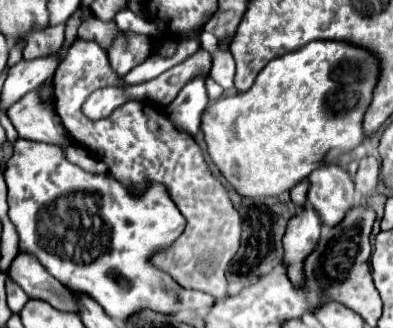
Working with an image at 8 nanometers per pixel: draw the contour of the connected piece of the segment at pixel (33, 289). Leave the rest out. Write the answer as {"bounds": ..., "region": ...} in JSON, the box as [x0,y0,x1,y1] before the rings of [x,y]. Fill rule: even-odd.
{"bounds":[8,252,76,312],"region":[[[20,252],[14,258],[8,274],[30,298],[46,300],[48,304],[52,304],[58,310],[76,312],[72,294],[66,292],[66,288],[56,278],[52,278],[32,254]]]}

